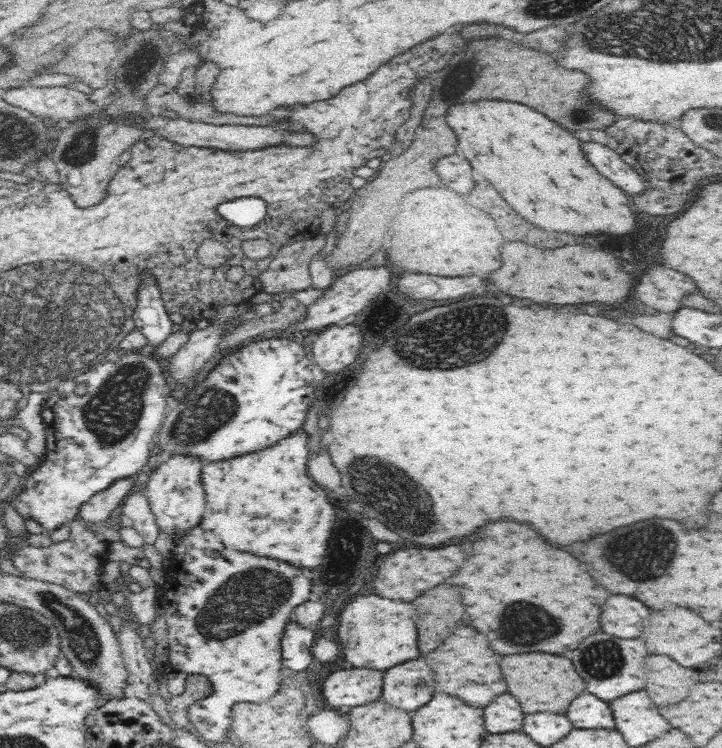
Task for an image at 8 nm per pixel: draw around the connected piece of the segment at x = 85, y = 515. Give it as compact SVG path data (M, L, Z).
M135 477L124 478L123 481L114 482L102 493L90 497L79 506L75 518L78 521L84 521L84 523L102 525L110 518L110 514L116 510L116 507L120 507L120 502L130 492L134 480Z

